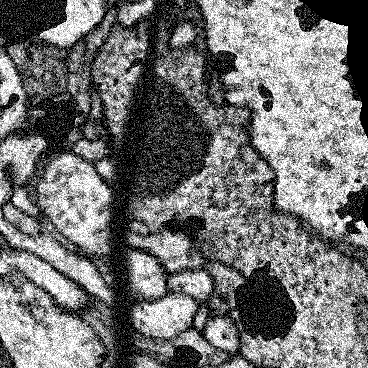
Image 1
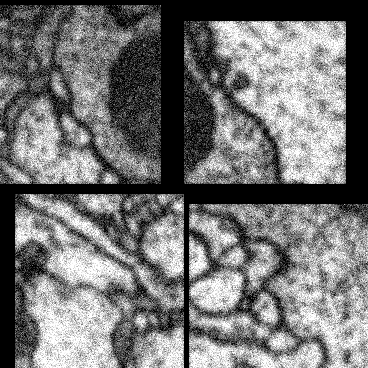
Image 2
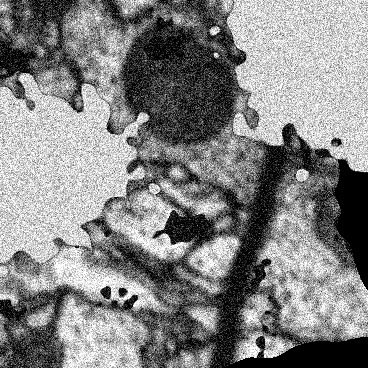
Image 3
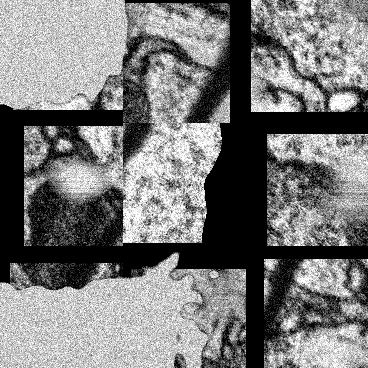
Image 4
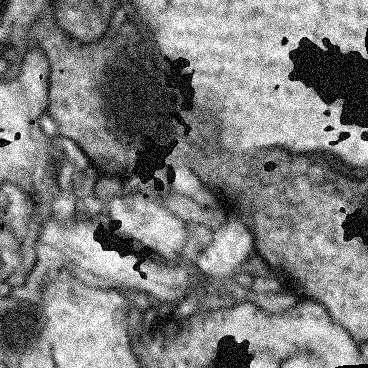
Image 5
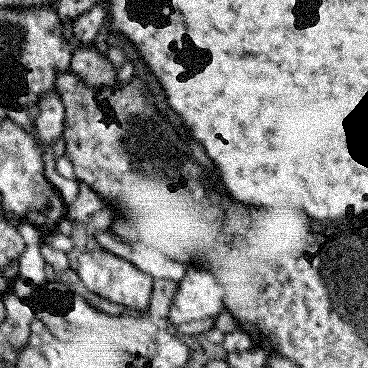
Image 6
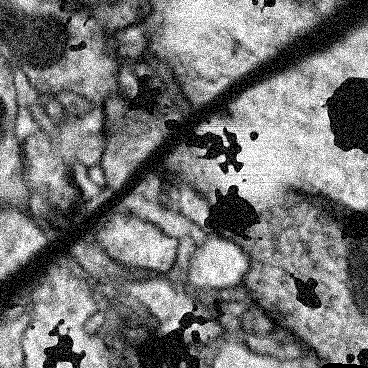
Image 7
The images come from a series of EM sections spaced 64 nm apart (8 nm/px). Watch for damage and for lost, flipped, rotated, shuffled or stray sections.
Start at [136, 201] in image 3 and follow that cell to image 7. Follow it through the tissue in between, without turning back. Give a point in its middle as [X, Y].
[138, 246]

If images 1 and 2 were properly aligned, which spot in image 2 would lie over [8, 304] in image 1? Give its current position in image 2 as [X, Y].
[27, 272]

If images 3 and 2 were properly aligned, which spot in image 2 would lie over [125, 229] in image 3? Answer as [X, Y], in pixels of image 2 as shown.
[147, 248]

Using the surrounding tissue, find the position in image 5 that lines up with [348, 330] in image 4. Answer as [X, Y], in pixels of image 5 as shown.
[242, 312]

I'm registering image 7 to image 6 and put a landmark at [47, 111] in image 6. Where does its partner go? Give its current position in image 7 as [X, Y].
[87, 116]

